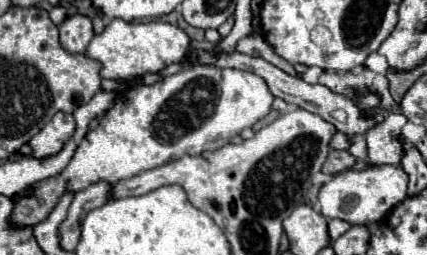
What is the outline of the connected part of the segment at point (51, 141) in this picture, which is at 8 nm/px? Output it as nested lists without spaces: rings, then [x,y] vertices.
[[[57,112],[53,120],[49,120],[43,126],[43,130],[29,140],[31,156],[39,160],[55,156],[65,146],[65,142],[71,138],[73,132],[75,132],[73,116],[65,112]]]

